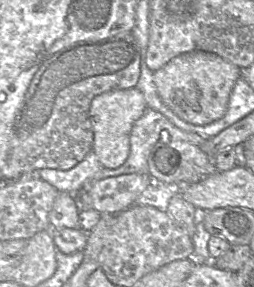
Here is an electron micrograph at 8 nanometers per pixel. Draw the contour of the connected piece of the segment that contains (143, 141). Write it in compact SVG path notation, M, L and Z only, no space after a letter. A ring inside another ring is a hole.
M146 108L143 115L134 123L129 141L130 153L126 161L118 168L102 168L95 180L131 173L148 172L148 157L160 139L160 133L166 130L173 140L186 141L201 146L205 139L194 132L184 131L175 126L160 112Z

